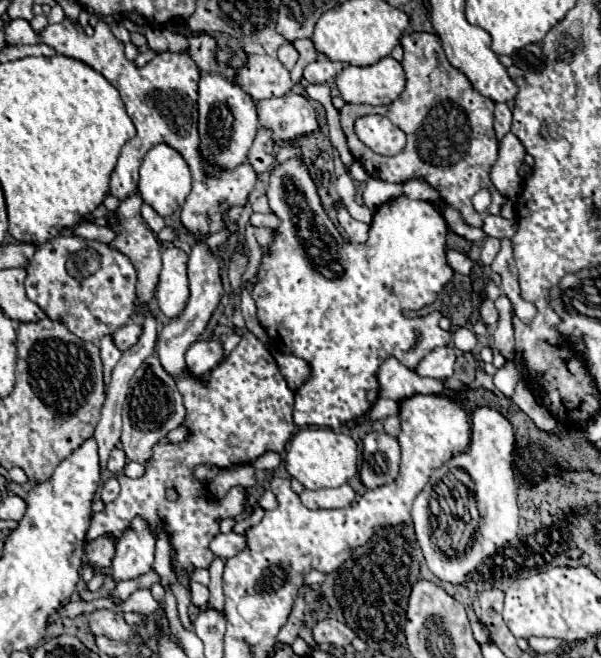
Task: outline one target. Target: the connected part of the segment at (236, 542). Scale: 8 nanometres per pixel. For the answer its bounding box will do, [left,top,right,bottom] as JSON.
[209,532,247,558]

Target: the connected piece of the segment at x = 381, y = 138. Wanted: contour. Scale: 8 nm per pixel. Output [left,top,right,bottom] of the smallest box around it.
[355,114,405,156]

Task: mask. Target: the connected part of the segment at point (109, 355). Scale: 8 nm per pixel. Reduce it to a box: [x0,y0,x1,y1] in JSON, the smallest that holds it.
[99,336,121,388]

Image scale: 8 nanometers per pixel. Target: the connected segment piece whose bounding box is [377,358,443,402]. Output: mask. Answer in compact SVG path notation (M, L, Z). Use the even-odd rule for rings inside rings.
M387 358L377 372L379 396L401 402L415 394L441 394L443 384L435 378L417 378L413 370L405 368L397 358Z

